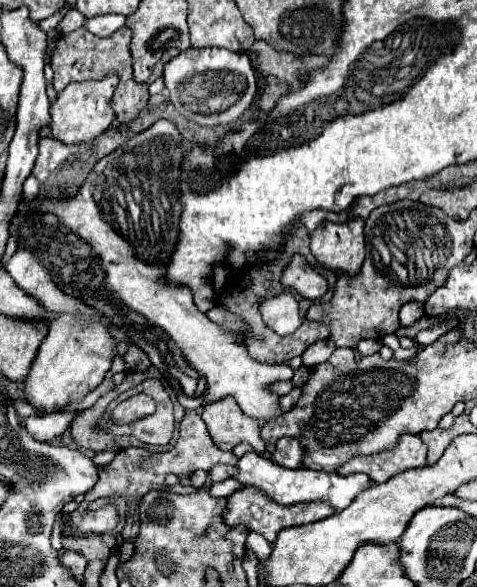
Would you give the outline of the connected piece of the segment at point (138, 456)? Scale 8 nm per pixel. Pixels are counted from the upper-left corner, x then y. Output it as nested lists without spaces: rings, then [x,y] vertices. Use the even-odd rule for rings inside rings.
[[[186,413],[182,423],[180,423],[180,437],[176,441],[176,447],[172,447],[170,451],[164,451],[164,453],[150,453],[146,449],[138,449],[138,447],[128,447],[128,449],[122,449],[116,459],[108,465],[104,465],[100,469],[100,479],[98,483],[86,493],[84,501],[78,505],[78,508],[68,515],[69,532],[76,536],[84,535],[84,515],[90,513],[88,511],[88,503],[102,497],[111,497],[113,491],[120,491],[120,495],[124,495],[130,503],[130,519],[136,517],[136,507],[138,507],[138,501],[152,489],[158,489],[158,491],[164,491],[166,489],[166,475],[168,473],[174,473],[178,477],[192,477],[194,471],[198,469],[204,469],[204,471],[210,471],[214,465],[218,463],[224,463],[224,465],[234,465],[236,463],[236,457],[232,453],[226,453],[226,451],[220,451],[218,447],[214,447],[210,435],[208,435],[208,429],[202,421],[200,415],[196,413]]]

